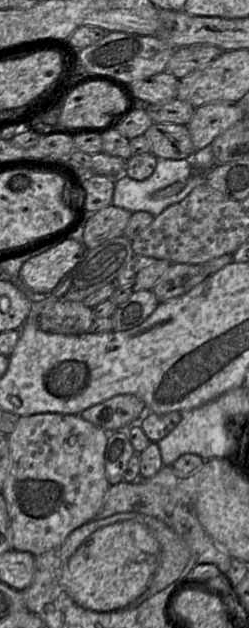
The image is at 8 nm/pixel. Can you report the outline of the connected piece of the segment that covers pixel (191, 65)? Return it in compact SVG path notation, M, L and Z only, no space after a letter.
M192 44L178 48L171 57L166 71L182 79L212 62L222 52L222 49L211 44Z

